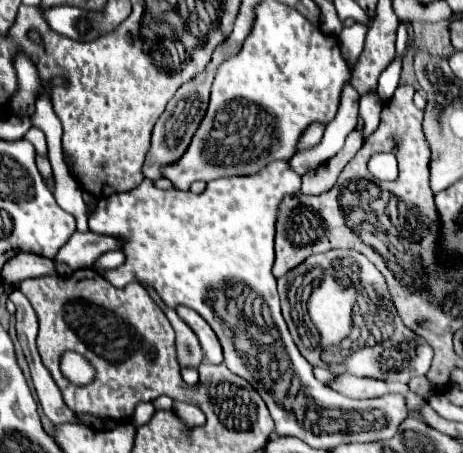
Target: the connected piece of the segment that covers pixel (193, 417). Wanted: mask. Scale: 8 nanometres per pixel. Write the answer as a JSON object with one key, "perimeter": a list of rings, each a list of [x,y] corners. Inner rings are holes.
{"perimeter":[[[174,402],[172,410],[184,422],[184,426],[188,426],[188,428],[196,428],[196,426],[202,426],[206,422],[206,418],[204,418],[204,414],[198,406],[184,404],[184,402]]]}

